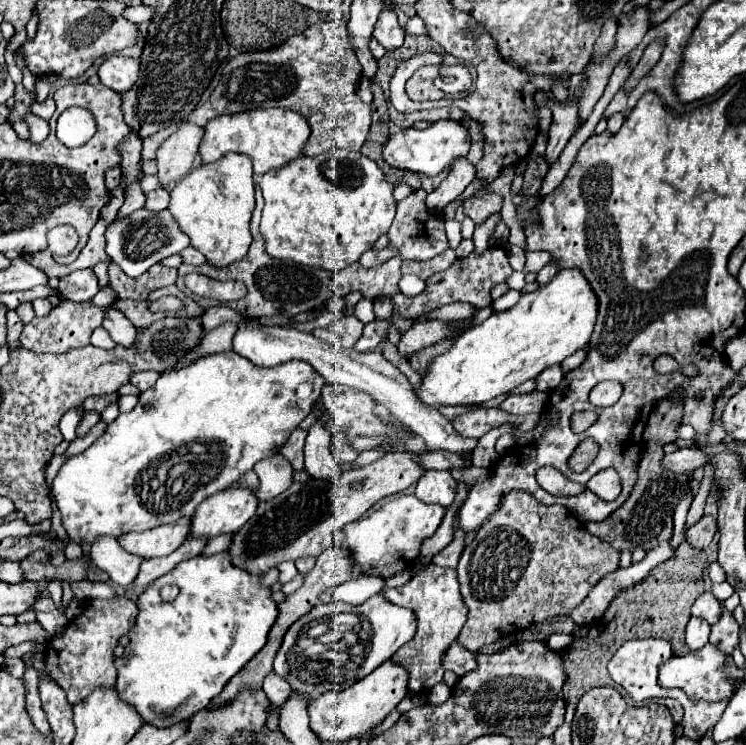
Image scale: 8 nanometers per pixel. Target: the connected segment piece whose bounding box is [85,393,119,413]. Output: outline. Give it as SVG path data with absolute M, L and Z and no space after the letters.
M113 393L113 395L103 395L103 397L89 397L87 399L87 409L85 411L95 411L95 413L101 413L111 401L115 401L119 395Z

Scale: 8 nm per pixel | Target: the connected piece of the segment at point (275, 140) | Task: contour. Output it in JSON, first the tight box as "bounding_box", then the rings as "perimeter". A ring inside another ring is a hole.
{"bounding_box":[199,109,309,175],"perimeter":[[[253,109],[235,115],[221,115],[209,121],[205,125],[205,137],[199,147],[199,155],[203,163],[213,163],[227,153],[243,153],[251,159],[255,175],[265,175],[267,171],[279,169],[301,157],[307,137],[309,125],[303,115],[289,109]]]}

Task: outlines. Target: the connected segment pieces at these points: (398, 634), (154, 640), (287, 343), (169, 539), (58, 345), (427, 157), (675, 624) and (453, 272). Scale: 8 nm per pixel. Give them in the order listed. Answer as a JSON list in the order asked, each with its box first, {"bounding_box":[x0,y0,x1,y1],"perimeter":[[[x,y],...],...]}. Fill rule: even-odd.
[{"bounding_box":[273,593,417,697],"perimeter":[[[381,593],[367,599],[363,605],[351,607],[343,603],[331,603],[333,609],[327,609],[325,603],[319,603],[313,607],[311,613],[307,613],[305,619],[299,619],[291,625],[291,629],[285,633],[283,645],[275,657],[273,671],[279,673],[293,691],[307,693],[313,697],[319,697],[327,691],[343,691],[375,671],[381,663],[393,657],[393,653],[405,645],[415,635],[417,617],[413,611],[405,607],[397,607],[393,603],[387,603]],[[337,605],[343,605],[343,611],[337,611]],[[315,629],[313,637],[329,633],[329,641],[323,647],[325,651],[307,651],[305,653],[305,639],[309,637],[307,631]]]},{"bounding_box":[115,551,277,729],"perimeter":[[[225,551],[213,557],[199,555],[179,563],[139,595],[139,615],[129,631],[125,655],[115,659],[115,669],[117,693],[141,715],[145,725],[165,729],[191,719],[197,711],[205,709],[223,691],[229,679],[263,649],[267,633],[277,619],[277,603],[271,599],[269,587],[261,587],[259,581],[261,577],[233,567],[229,553]],[[163,585],[177,585],[181,589],[175,601],[161,599],[159,589]]]},{"bounding_box":[233,327,477,453],"perimeter":[[[259,327],[259,329],[237,329],[233,337],[233,351],[239,353],[241,357],[249,359],[257,367],[273,367],[291,359],[301,359],[313,365],[313,369],[329,383],[329,385],[349,385],[357,387],[361,391],[367,391],[375,403],[385,405],[401,423],[405,423],[415,435],[421,435],[427,441],[429,451],[453,451],[453,453],[463,453],[463,451],[473,451],[477,441],[475,439],[465,439],[457,435],[453,425],[435,409],[431,407],[421,407],[419,399],[413,393],[413,385],[409,379],[393,367],[383,353],[379,351],[369,351],[369,353],[359,353],[355,349],[337,349],[321,339],[315,339],[311,333],[301,333],[297,329],[285,329],[285,327]]]},{"bounding_box":[119,519,189,559],"perimeter":[[[179,519],[177,523],[161,525],[157,529],[149,529],[143,533],[125,533],[121,535],[119,545],[141,559],[163,557],[181,547],[189,533],[189,519]]]},{"bounding_box":[21,301,105,353],"perimeter":[[[63,301],[59,307],[51,311],[47,317],[35,317],[29,325],[23,327],[21,345],[35,353],[67,353],[71,349],[79,349],[89,345],[91,333],[103,323],[105,309],[93,303],[73,303]]]},{"bounding_box":[383,121,469,175],"perimeter":[[[435,121],[429,129],[405,129],[399,133],[389,135],[387,143],[383,145],[383,161],[397,169],[407,169],[421,175],[437,175],[443,169],[449,169],[453,159],[465,157],[469,153],[469,133],[459,121]]]},{"bounding_box":[561,541,707,705],"perimeter":[[[683,541],[673,559],[655,567],[651,575],[637,587],[623,591],[619,597],[615,597],[603,619],[589,625],[589,635],[585,639],[575,637],[573,643],[561,651],[563,665],[567,671],[567,681],[563,687],[565,701],[575,705],[593,687],[617,687],[617,683],[609,679],[607,663],[613,657],[613,651],[617,651],[619,643],[625,643],[633,637],[663,637],[671,643],[673,649],[681,649],[678,655],[687,654],[689,647],[685,645],[685,627],[691,619],[689,609],[693,601],[705,591],[705,567],[707,553],[697,551],[687,541]]]},{"bounding_box":[391,247,513,319],"perimeter":[[[489,247],[481,257],[477,257],[475,253],[471,253],[465,259],[457,259],[447,271],[443,273],[435,273],[427,279],[427,287],[421,295],[417,297],[405,297],[401,293],[397,293],[391,301],[393,301],[393,311],[397,311],[401,317],[407,319],[419,319],[421,315],[439,309],[443,305],[449,303],[469,303],[469,305],[477,305],[477,309],[491,305],[491,287],[497,283],[505,283],[505,279],[513,273],[509,259],[507,259],[507,251],[503,247]]]}]

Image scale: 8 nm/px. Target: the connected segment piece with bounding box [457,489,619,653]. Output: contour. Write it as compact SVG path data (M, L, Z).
M515 489L503 497L499 511L477 531L459 559L457 575L461 597L469 607L469 617L457 641L461 641L461 647L475 653L489 641L513 639L533 623L541 623L549 617L565 615L575 609L577 603L587 597L591 587L615 569L619 569L619 553L609 543L591 535L583 523L569 515L567 509L549 509L533 499L531 493Z

